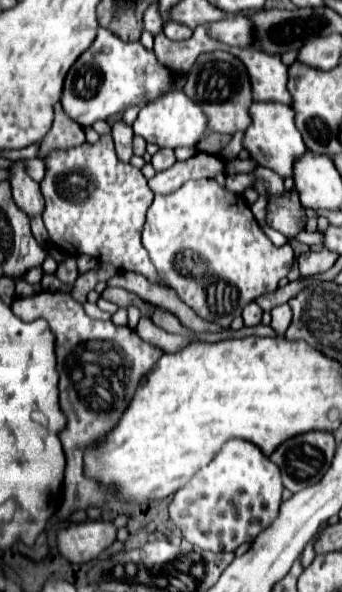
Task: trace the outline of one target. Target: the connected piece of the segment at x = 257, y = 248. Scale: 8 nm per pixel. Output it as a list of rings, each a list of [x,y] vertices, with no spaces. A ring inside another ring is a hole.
[[[215,179],[187,181],[179,191],[167,197],[157,195],[147,211],[143,247],[149,251],[159,275],[177,291],[181,301],[201,319],[221,327],[229,327],[247,303],[263,293],[275,291],[277,283],[287,277],[295,261],[293,247],[289,243],[275,247],[259,229],[247,201],[243,201],[241,195],[223,189]],[[185,249],[193,249],[193,253],[205,261],[205,273],[197,273],[195,267],[189,271],[183,269],[181,273],[189,275],[183,279],[189,281],[177,281],[175,255]]]

